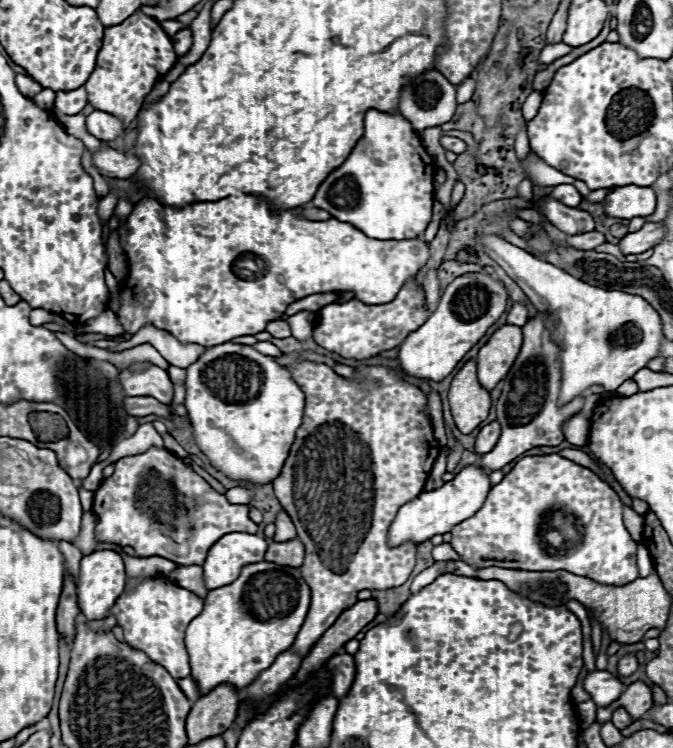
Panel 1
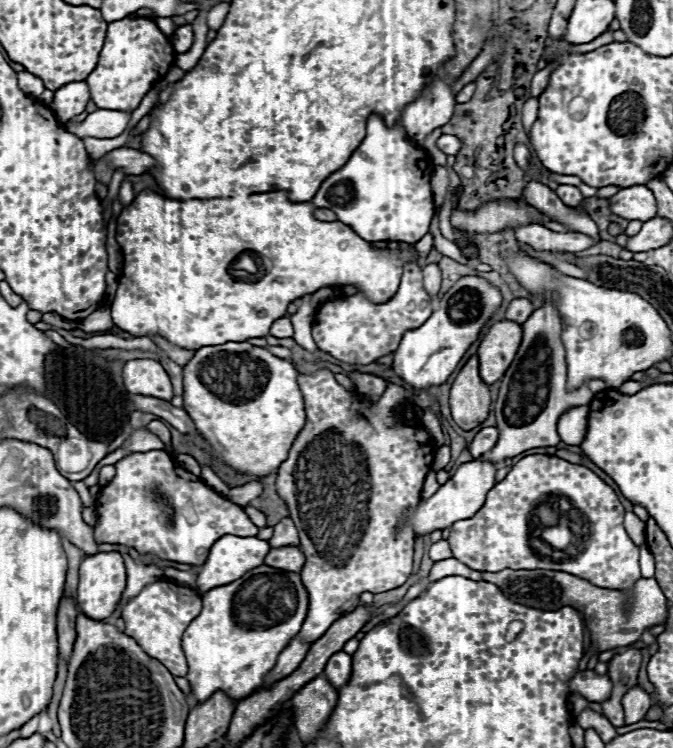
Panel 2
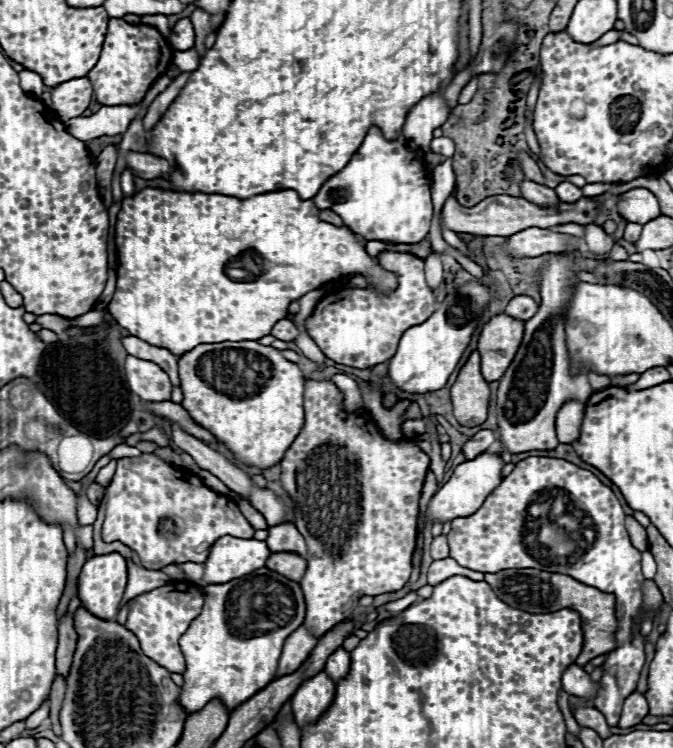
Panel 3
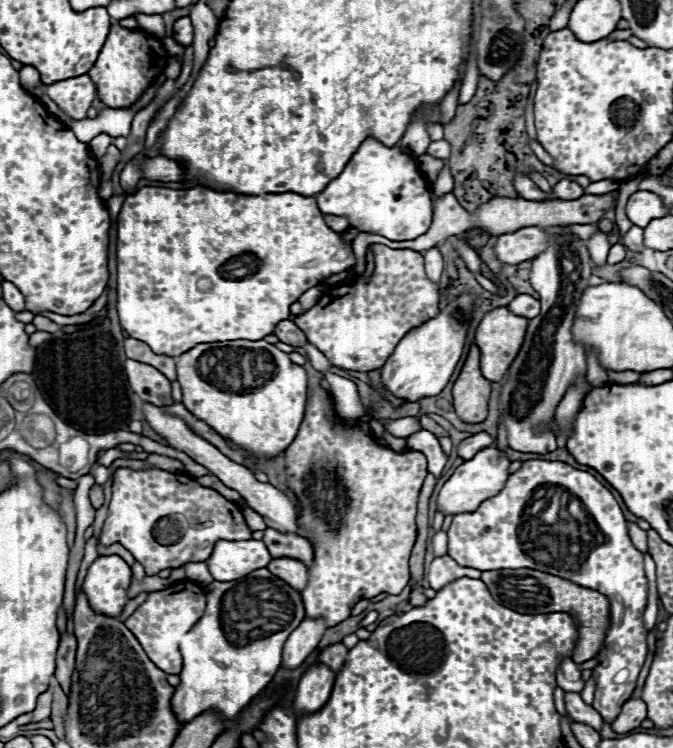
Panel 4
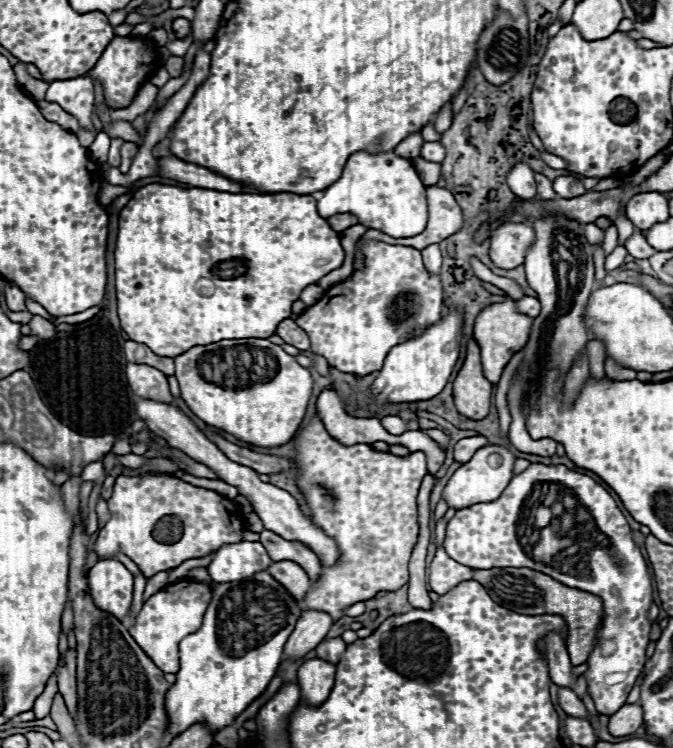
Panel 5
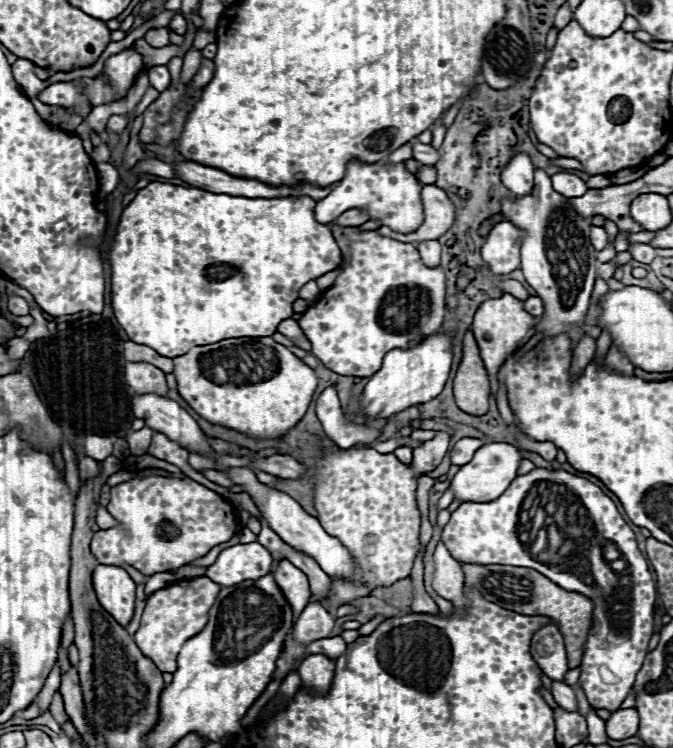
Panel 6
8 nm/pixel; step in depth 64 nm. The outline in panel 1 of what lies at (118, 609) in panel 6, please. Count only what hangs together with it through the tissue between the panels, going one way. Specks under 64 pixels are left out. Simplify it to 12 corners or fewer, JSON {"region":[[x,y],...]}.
{"region":[[120,554],[82,558],[78,606],[100,620],[126,588]]}

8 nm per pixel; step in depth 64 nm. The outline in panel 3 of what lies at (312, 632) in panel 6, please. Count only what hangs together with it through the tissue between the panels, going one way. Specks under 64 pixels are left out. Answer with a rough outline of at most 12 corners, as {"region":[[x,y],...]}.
{"region":[[304,626],[284,644],[276,678],[292,674],[316,646]]}

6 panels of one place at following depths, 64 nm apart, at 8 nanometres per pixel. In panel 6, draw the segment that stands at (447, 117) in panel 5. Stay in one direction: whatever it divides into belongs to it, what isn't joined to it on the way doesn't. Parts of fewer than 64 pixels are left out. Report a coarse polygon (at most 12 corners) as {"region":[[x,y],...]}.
{"region":[[442,118],[432,124],[432,146],[438,148],[444,140],[446,126]]}

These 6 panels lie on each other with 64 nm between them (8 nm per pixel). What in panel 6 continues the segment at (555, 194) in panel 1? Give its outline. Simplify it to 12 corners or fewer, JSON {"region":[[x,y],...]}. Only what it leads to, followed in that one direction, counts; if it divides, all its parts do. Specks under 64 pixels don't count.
{"region":[[566,172],[554,174],[554,190],[566,198],[582,196],[586,184]]}

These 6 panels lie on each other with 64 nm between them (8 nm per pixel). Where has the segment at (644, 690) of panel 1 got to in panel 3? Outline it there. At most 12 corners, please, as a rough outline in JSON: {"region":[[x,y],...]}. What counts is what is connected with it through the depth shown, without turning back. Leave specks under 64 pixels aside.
{"region":[[632,692],[624,700],[620,728],[642,722],[648,714],[644,694]]}

